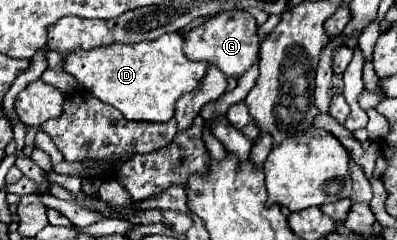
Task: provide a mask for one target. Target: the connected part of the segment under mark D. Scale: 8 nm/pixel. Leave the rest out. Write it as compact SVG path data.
M178 33L162 35L154 41L140 41L134 45L108 45L90 51L74 51L64 59L64 71L74 75L94 97L116 107L126 119L166 123L174 117L174 105L180 95L198 89L208 65L202 61L190 61L184 55L184 37Z

